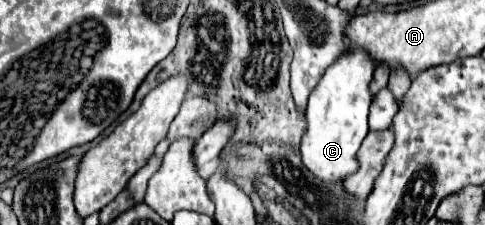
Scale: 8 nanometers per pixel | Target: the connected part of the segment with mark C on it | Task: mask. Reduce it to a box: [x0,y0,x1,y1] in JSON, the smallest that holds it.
[301,50,375,184]

